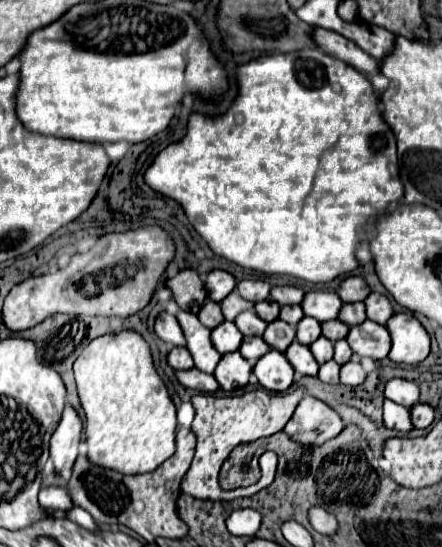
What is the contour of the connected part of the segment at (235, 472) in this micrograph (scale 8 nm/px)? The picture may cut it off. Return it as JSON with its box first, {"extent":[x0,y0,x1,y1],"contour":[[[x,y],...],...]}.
{"extent":[219,453,263,489],"contour":[[[247,453],[247,457],[231,457],[223,463],[219,483],[223,489],[237,489],[251,485],[251,469],[259,469],[259,457],[263,453]]]}

